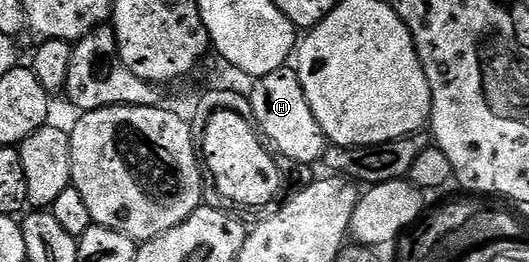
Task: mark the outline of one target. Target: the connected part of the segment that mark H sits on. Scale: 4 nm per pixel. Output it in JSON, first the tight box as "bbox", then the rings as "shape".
{"bbox":[251,65,326,165],"shape":[[[285,65],[274,73],[255,80],[251,85],[252,118],[263,138],[273,148],[276,146],[281,151],[279,154],[285,159],[309,165],[319,164],[324,157],[326,140],[310,109],[310,101],[306,101],[306,93],[296,70]]]}

